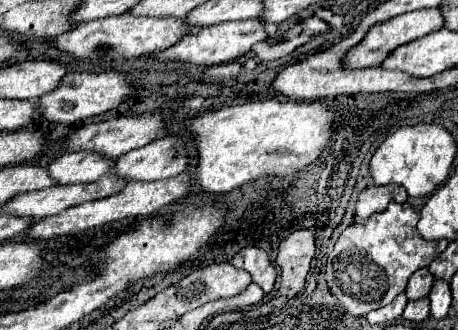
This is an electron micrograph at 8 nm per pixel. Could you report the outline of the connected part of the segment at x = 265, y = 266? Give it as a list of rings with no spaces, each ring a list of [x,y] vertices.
[[[248,245],[244,249],[240,249],[234,259],[232,259],[234,267],[246,269],[252,275],[252,281],[258,283],[264,293],[270,293],[274,289],[274,281],[276,281],[276,271],[270,263],[270,257],[264,249]]]

